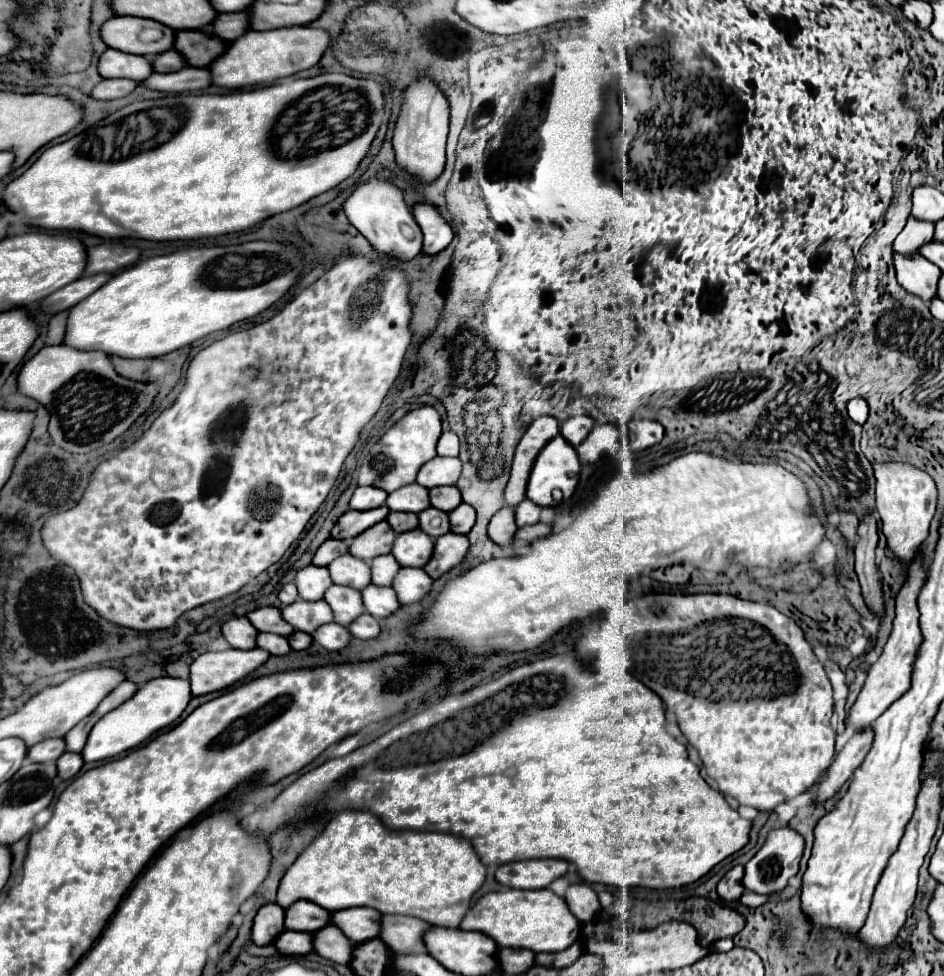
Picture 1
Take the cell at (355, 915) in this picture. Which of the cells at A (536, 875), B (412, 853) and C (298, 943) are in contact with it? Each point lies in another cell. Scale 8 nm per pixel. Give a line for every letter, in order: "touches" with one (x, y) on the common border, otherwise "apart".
A: apart
B: touches (359, 906)
C: apart

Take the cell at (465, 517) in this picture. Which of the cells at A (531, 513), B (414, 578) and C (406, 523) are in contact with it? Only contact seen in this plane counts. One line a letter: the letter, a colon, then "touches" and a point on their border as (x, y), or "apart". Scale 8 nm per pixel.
A: apart
B: apart
C: apart

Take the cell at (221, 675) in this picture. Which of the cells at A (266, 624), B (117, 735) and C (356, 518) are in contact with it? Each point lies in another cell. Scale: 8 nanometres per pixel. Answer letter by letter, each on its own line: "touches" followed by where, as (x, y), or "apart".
A: apart
B: touches (190, 687)
C: apart

